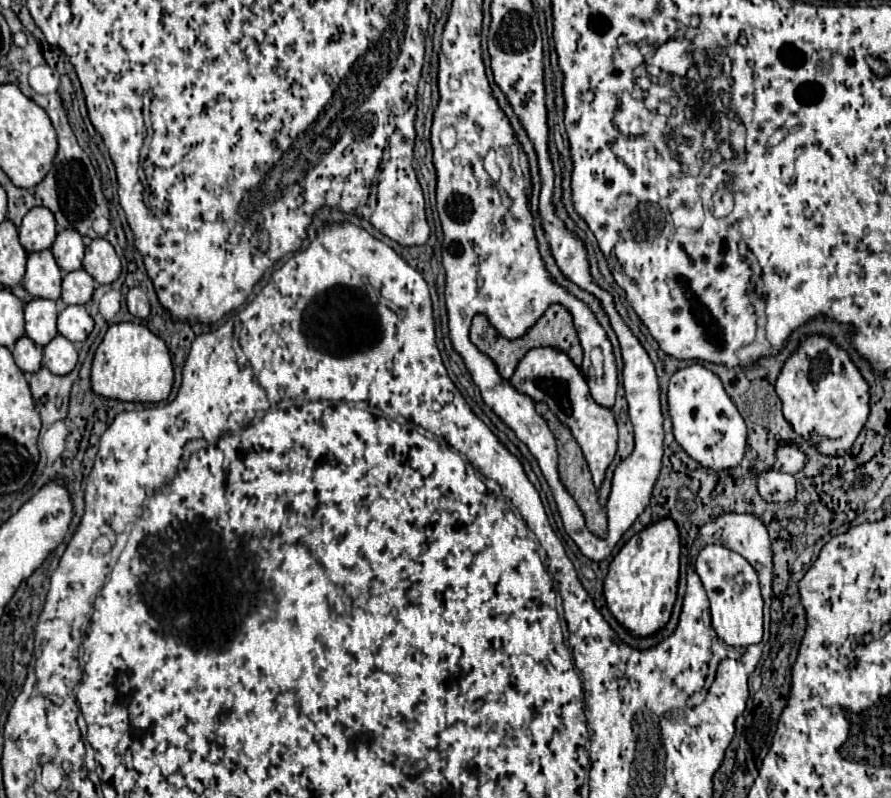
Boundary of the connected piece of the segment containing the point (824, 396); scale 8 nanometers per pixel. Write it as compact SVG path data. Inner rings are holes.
M805 336L799 342L799 348L785 360L775 388L783 402L783 414L791 422L795 432L799 432L807 440L813 440L819 452L827 456L843 456L869 418L869 384L863 378L861 370L853 364L851 356L843 348L839 348L829 336Z

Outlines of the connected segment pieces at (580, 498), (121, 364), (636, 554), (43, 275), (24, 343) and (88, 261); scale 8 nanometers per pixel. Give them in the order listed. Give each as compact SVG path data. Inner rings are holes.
M537 402L535 404L537 412L547 420L549 428L553 430L555 438L557 438L557 450L559 450L559 476L565 484L565 488L569 490L569 494L575 498L575 502L579 504L585 520L587 520L587 528L597 534L597 536L605 536L607 534L607 514L605 514L605 508L601 508L599 500L597 500L597 488L593 486L593 480L591 480L591 472L589 472L589 466L583 458L583 452L577 444L577 440L573 438L571 430L567 430L567 426L563 426L563 422L559 422L559 418L555 418L555 414L551 414L551 410L547 410L547 406L543 406L543 402Z
M137 322L111 324L91 364L91 388L97 396L121 402L161 402L173 386L173 366L165 342Z
M671 518L655 522L655 526L645 526L635 534L619 554L611 560L605 578L605 600L613 616L637 636L649 636L669 622L679 580L679 528Z
M39 250L27 256L23 286L31 296L57 300L61 296L61 280L61 268L57 266L51 250Z
M23 336L23 338L19 338L19 342L15 342L15 346L11 348L11 354L23 372L37 372L41 366L43 348L39 344L31 342L31 338Z
M95 238L85 248L83 268L99 282L99 284L111 284L121 274L121 260L115 254L113 246L105 238Z

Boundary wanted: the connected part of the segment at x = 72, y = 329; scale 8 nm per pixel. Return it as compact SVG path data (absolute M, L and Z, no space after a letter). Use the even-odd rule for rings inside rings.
M67 306L63 312L59 312L57 330L71 342L83 342L93 330L93 318L85 306Z

